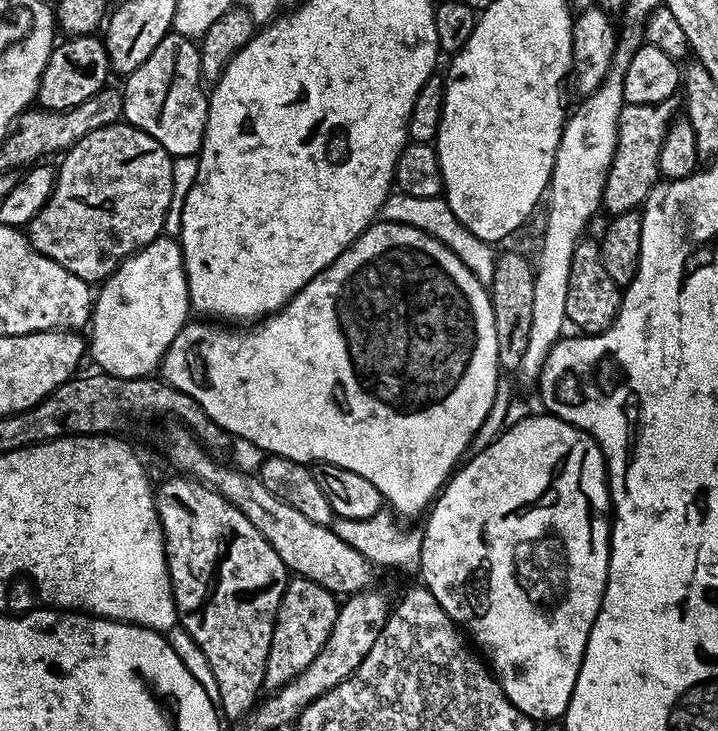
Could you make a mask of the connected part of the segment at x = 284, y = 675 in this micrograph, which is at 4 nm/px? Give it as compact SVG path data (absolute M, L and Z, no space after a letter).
M294 576L286 586L286 592L281 596L276 614L277 624L272 632L272 640L266 656L266 670L270 673L271 682L282 685L296 674L310 667L312 662L321 654L323 648L333 637L334 612L327 605L332 599L331 593L308 578Z

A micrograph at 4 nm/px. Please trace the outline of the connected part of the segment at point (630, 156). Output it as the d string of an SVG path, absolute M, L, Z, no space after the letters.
M623 103L619 114L617 128L617 146L613 154L611 171L604 186L603 210L612 210L616 206L628 204L635 209L643 201L646 192L640 182L644 174L659 163L661 142L667 132L667 121L664 120L654 104Z

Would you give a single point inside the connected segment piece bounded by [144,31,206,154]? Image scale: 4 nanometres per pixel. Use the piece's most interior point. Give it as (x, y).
(182, 124)

